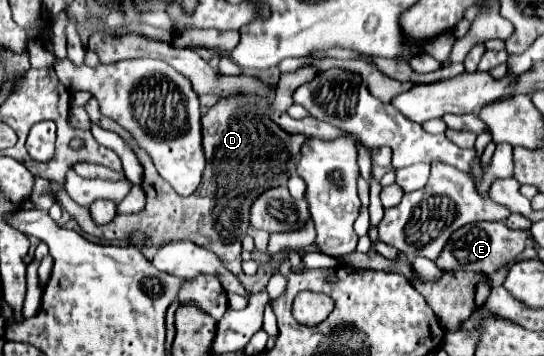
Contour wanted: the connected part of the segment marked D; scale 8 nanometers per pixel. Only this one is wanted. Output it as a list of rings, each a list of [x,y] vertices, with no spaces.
[[[256,93],[230,95],[218,99],[218,103],[208,109],[208,113],[202,117],[202,147],[206,153],[206,171],[200,183],[200,191],[188,197],[176,195],[176,191],[172,191],[172,187],[164,183],[164,179],[160,179],[154,163],[150,163],[148,159],[148,153],[140,151],[140,147],[136,147],[136,141],[128,137],[116,121],[100,113],[100,105],[96,103],[96,99],[90,99],[84,109],[90,115],[92,123],[120,133],[126,143],[134,147],[144,165],[142,189],[146,193],[146,207],[140,213],[118,215],[106,225],[96,225],[88,213],[88,207],[80,207],[78,203],[74,203],[64,189],[52,193],[52,199],[70,213],[70,217],[80,225],[84,233],[100,239],[120,239],[130,243],[132,233],[142,231],[144,235],[148,235],[148,243],[144,247],[156,249],[178,239],[188,239],[220,255],[222,265],[240,279],[246,291],[254,294],[266,289],[270,277],[276,273],[276,267],[280,263],[278,257],[282,257],[282,253],[274,255],[272,261],[260,267],[256,275],[248,276],[242,273],[240,251],[242,239],[248,229],[248,207],[252,205],[252,199],[256,199],[256,195],[264,193],[268,187],[288,183],[290,175],[296,171],[296,161],[300,159],[302,147],[296,145],[296,139],[292,139],[292,135],[276,135],[276,123],[270,117],[268,99]]]

